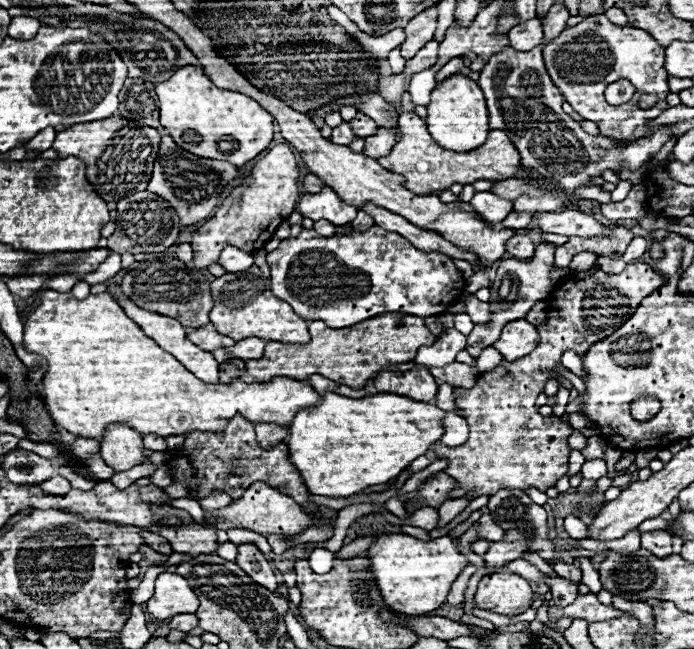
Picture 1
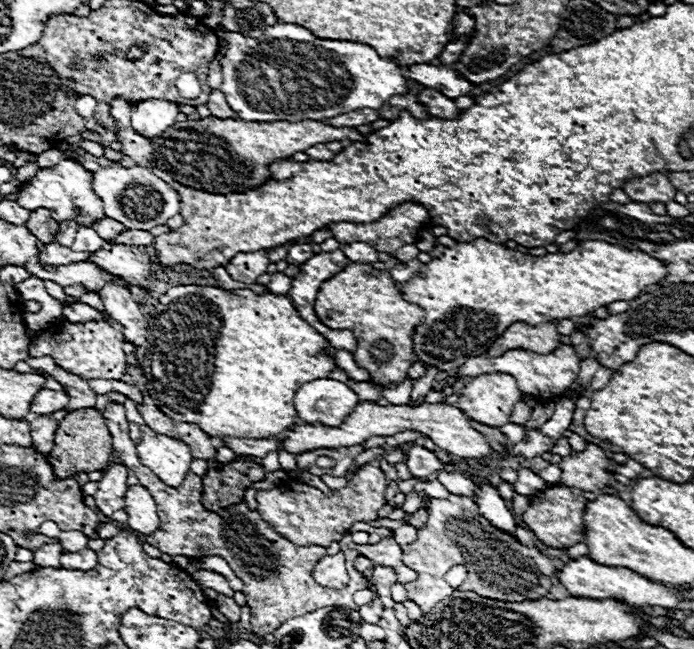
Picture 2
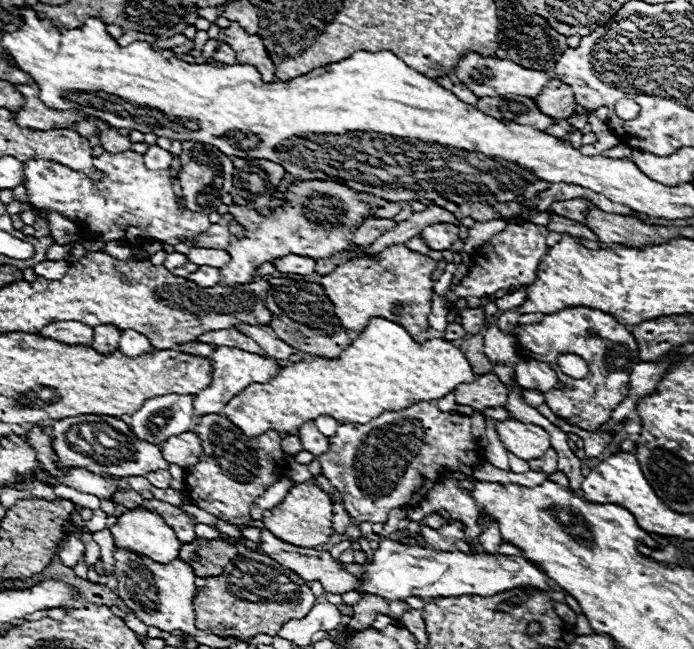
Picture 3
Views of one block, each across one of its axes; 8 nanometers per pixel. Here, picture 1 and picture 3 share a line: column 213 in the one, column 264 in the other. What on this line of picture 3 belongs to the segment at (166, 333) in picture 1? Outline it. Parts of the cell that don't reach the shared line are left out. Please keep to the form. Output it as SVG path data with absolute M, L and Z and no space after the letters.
M218 346L208 356L208 360L212 364L212 382L194 396L194 416L220 414L222 406L226 406L228 400L234 398L238 392L242 392L246 386L250 386L252 382L270 382L282 368L276 358L260 356L260 354L252 354L252 352L244 352L240 348L228 348L228 346Z

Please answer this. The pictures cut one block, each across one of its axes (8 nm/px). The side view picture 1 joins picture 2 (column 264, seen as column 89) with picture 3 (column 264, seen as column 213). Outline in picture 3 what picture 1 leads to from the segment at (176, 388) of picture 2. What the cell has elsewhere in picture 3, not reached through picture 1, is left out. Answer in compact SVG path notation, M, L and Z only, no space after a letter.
M372 318L368 326L360 332L356 340L352 340L350 348L344 348L344 352L338 358L320 358L314 356L314 360L300 360L280 370L276 380L272 378L266 384L250 384L240 394L236 394L226 406L222 416L226 416L232 424L236 424L246 436L260 436L266 430L276 432L294 432L302 424L316 420L318 416L332 416L340 424L368 424L370 420L378 418L384 412L396 412L404 410L412 404L418 404L420 400L436 400L452 392L462 382L472 382L476 374L472 372L468 360L464 354L448 340L434 338L426 344L418 344L412 340L412 336L398 324L384 320L384 318Z

